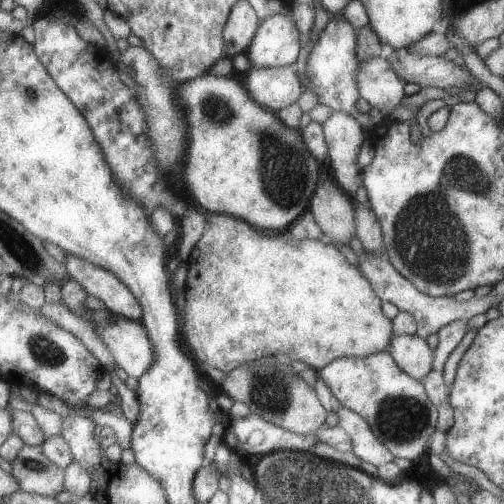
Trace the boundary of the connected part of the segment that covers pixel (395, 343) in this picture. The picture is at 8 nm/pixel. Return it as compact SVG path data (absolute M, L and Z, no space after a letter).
M393 334L389 351L396 364L416 380L423 381L432 370L435 352L421 336Z

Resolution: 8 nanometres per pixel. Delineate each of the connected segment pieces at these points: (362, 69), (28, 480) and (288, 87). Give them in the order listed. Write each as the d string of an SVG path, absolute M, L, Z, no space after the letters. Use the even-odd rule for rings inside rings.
M381 57L359 62L356 82L360 97L380 111L393 111L402 105L402 100L406 96L404 80L394 72L388 59Z
M24 445L12 464L18 486L30 494L56 496L64 491L64 468L50 462L41 446Z
M295 63L285 67L268 68L251 65L244 76L244 85L248 94L260 106L274 113L298 102L305 91L298 78Z

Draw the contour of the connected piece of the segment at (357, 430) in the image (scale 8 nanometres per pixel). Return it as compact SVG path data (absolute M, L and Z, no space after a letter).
M346 407L335 412L338 416L338 425L350 436L353 444L353 453L374 466L392 463L395 457L392 452L376 438L370 425L360 414Z

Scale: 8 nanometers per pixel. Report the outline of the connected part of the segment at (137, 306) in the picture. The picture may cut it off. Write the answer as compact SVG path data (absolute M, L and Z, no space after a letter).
M66 253L65 266L70 279L78 281L86 294L102 300L109 312L142 322L142 305L118 276L74 254Z

